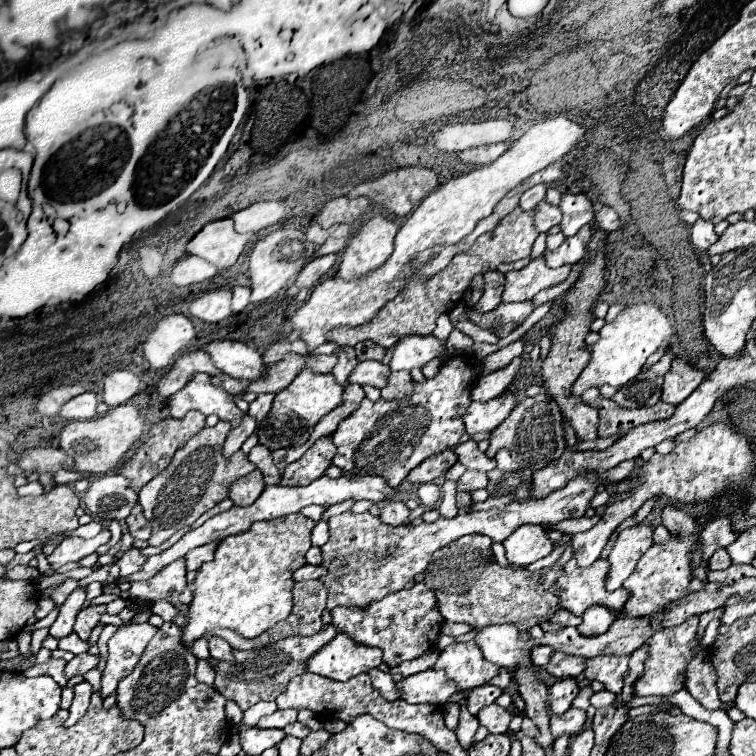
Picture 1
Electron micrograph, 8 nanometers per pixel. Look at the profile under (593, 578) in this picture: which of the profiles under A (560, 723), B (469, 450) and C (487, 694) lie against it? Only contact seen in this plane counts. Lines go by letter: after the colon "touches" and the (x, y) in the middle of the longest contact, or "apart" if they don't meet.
A: apart
B: apart
C: apart

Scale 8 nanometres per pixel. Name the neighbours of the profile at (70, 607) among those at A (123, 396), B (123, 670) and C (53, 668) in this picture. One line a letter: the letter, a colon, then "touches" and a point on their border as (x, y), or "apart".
A: apart
B: apart
C: apart

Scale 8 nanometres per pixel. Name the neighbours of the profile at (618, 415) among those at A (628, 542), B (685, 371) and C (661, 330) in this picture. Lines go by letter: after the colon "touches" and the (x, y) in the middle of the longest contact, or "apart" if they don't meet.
A: apart
B: touches (668, 403)
C: touches (588, 389)

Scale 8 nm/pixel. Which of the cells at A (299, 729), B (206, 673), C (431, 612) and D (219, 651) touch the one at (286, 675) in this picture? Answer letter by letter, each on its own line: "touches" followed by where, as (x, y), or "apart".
A: apart
B: touches (215, 673)
C: touches (335, 627)
D: touches (226, 659)

